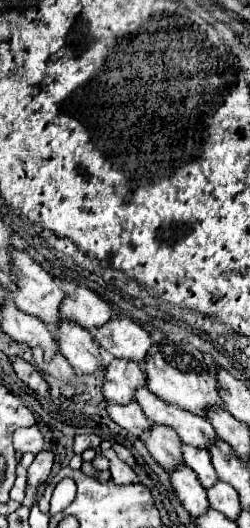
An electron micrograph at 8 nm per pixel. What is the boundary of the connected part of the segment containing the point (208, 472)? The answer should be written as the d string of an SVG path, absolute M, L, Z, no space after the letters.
M186 444L182 446L182 450L184 450L186 466L190 466L198 474L198 478L200 478L204 488L212 488L218 482L218 476L216 476L216 470L212 466L208 450L204 450L204 448L190 448Z

